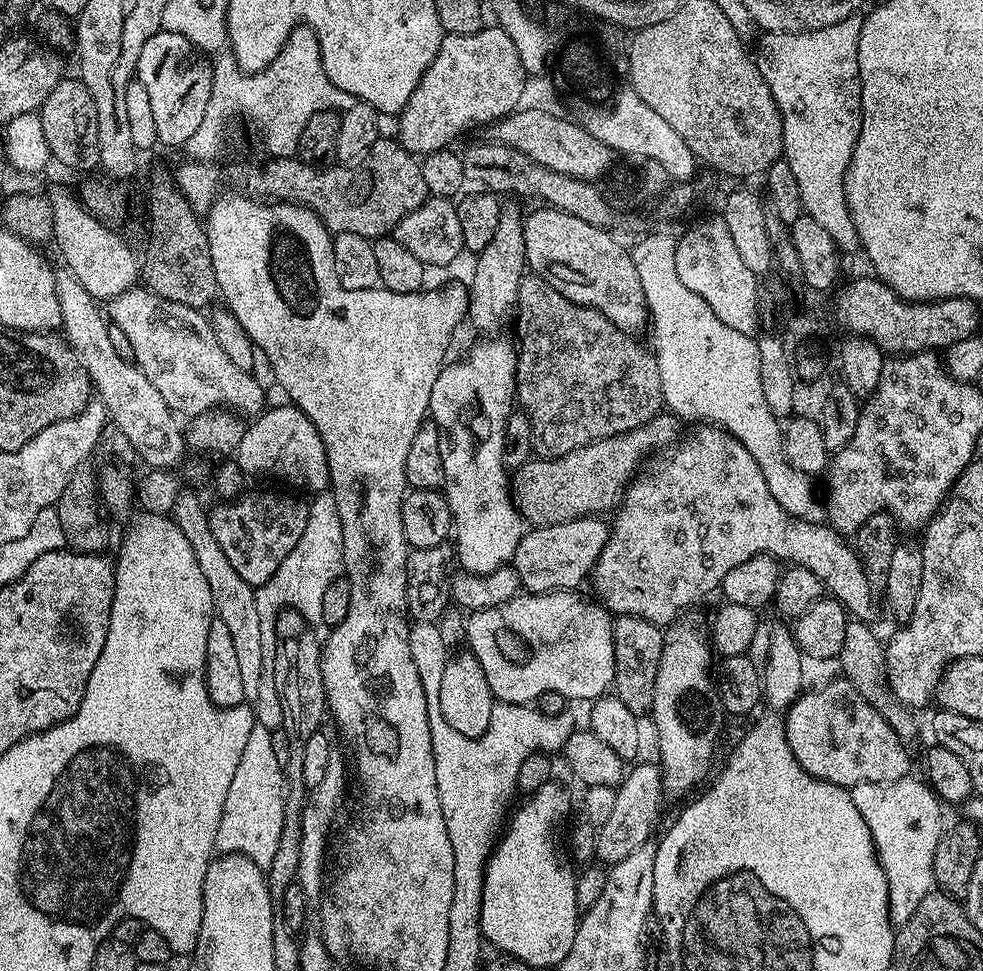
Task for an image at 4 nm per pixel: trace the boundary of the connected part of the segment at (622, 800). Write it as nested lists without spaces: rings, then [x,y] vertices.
[[[659,763],[640,764],[637,768],[629,767],[624,779],[616,788],[614,814],[610,814],[610,818],[606,818],[606,822],[599,825],[595,859],[611,866],[634,854],[638,846],[649,843],[653,839],[652,831],[660,820],[664,800],[666,801],[664,777],[660,775]]]

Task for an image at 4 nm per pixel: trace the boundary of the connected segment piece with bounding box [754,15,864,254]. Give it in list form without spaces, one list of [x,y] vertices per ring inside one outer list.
[[[855,15],[829,28],[819,28],[817,32],[769,32],[763,37],[764,45],[754,52],[758,70],[762,78],[766,78],[766,86],[770,86],[770,94],[774,94],[774,102],[784,120],[782,159],[790,162],[790,170],[802,193],[804,211],[829,232],[836,247],[844,254],[861,251],[858,230],[854,230],[854,222],[846,206],[844,175],[850,166],[850,158],[860,133],[858,38],[863,25],[863,19]]]

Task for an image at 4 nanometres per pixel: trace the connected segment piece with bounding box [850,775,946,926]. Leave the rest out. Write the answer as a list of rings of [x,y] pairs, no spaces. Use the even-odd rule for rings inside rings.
[[[907,775],[889,784],[862,782],[850,789],[858,814],[862,814],[872,831],[876,859],[888,883],[888,916],[896,926],[910,922],[910,916],[918,910],[918,902],[922,902],[927,892],[933,891],[934,854],[946,829],[940,813],[942,804],[936,793],[923,779],[912,779]]]

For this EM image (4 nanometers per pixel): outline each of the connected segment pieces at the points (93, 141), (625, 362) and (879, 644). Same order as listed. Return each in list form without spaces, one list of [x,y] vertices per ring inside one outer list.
[[[62,78],[54,90],[39,108],[38,115],[42,122],[42,134],[46,134],[48,151],[51,159],[64,168],[73,168],[76,172],[88,172],[100,168],[98,150],[98,114],[94,110],[94,98],[86,90],[79,78]]]
[[[525,274],[520,283],[520,289],[516,295],[516,307],[514,309],[514,320],[516,316],[516,336],[515,343],[518,345],[516,350],[516,399],[524,413],[528,415],[528,421],[532,427],[532,447],[541,457],[555,458],[570,454],[574,449],[583,448],[595,440],[604,440],[607,436],[618,436],[623,432],[637,428],[642,424],[649,424],[654,417],[661,415],[665,407],[664,396],[662,394],[662,378],[656,365],[655,355],[647,347],[639,344],[637,337],[630,332],[623,332],[606,314],[602,314],[593,308],[587,308],[581,304],[570,302],[550,282],[546,282],[535,274]]]
[[[849,619],[846,626],[846,639],[842,641],[842,650],[838,657],[838,665],[842,671],[843,679],[851,680],[852,685],[858,690],[873,708],[882,713],[888,719],[888,725],[900,735],[900,739],[911,742],[916,736],[916,716],[907,708],[905,701],[900,698],[893,698],[886,683],[886,665],[884,662],[885,641],[876,637],[871,623]]]

